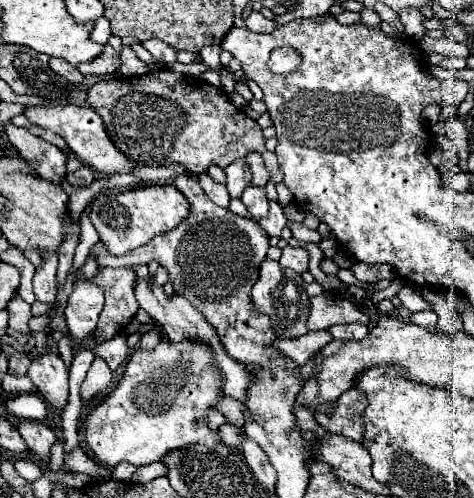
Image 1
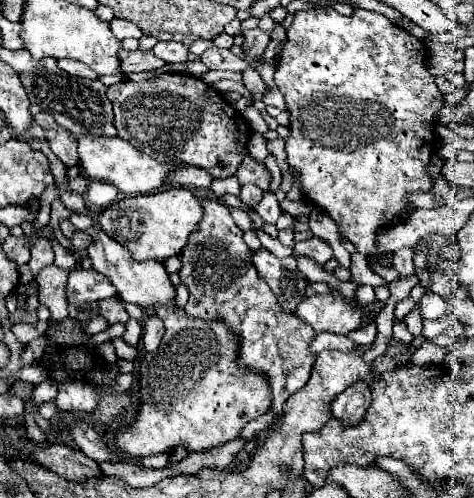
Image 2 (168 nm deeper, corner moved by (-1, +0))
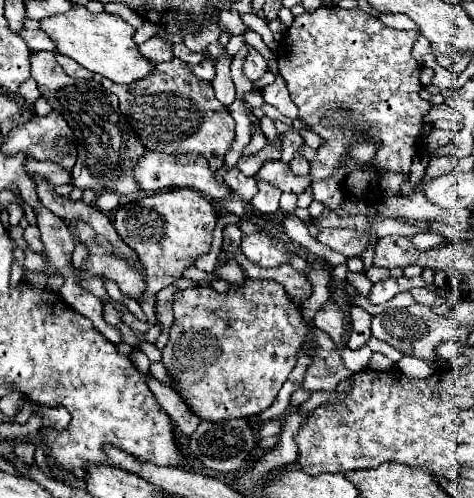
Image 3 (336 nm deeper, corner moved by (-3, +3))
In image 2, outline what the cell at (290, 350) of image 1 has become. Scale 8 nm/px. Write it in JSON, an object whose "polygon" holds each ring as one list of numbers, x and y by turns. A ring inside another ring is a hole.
{"polygon":[[317,334,311,340,311,352,319,354,323,350,351,350,353,342,347,336,339,336,339,334]]}

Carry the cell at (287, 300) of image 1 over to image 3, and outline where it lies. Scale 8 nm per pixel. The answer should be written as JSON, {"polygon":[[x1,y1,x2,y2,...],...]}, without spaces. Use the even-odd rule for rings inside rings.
{"polygon":[[251,233,251,235,243,235,241,239,241,253,261,265,261,267,277,267,281,263,287,263,287,245,277,239,277,237,271,237,267,233]]}

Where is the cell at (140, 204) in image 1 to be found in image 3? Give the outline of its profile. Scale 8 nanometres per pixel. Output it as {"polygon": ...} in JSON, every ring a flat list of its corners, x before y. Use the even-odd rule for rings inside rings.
{"polygon":[[173,189,167,193,145,195,131,201,115,211,113,227,119,237,137,253,145,277,147,277,147,299,141,303,147,319,151,321,155,295,181,279,187,267,195,265,195,259,211,249,211,237,215,229,217,213,215,207,193,189]]}

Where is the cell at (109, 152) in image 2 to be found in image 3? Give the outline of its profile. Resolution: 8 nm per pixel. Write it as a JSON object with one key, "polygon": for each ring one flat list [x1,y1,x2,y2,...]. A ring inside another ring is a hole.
{"polygon":[[147,151,145,157,139,159,135,167,135,179,141,187,141,191,159,191,159,189,173,189,173,187,191,187,203,195,209,195,211,199,225,199,231,189,225,183,219,183,215,179,215,173,209,169,209,163,199,153,187,153,187,155,167,155,157,151]]}

